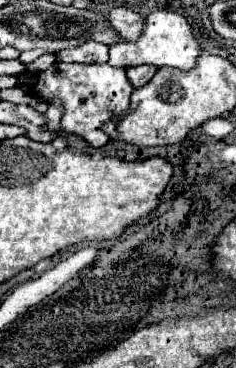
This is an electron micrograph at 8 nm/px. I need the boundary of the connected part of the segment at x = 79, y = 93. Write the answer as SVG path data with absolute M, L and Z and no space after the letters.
M54 61L46 71L36 73L36 83L32 85L34 97L52 103L62 103L62 119L60 131L82 137L90 147L102 147L108 143L108 135L104 135L102 125L110 121L114 115L122 115L130 105L132 95L130 81L126 77L126 69L110 67L108 63L64 63Z

